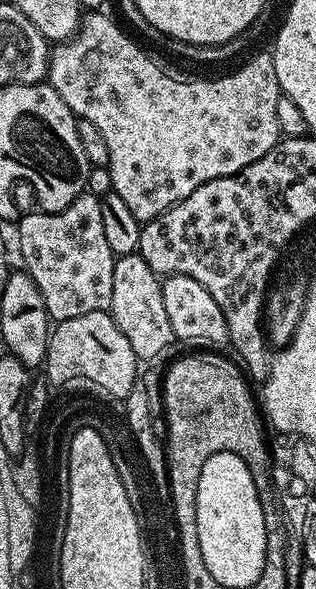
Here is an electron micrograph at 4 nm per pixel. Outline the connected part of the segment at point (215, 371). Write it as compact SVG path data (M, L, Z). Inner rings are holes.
M193 351L190 357L181 357L163 373L166 433L163 438L165 462L169 479L169 491L174 502L181 503L184 497L195 499L199 495L199 475L203 463L219 451L229 451L243 458L253 457L263 447L261 436L267 430L259 408L258 398L249 390L250 382L236 360L228 361L217 351Z

